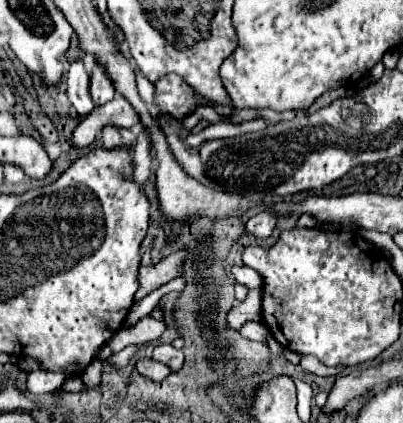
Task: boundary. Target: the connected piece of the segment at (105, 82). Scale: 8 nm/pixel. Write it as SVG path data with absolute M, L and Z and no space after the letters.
M94 63L92 75L90 75L90 95L96 105L104 105L114 97L114 85L110 77L106 77L106 67L102 63Z

